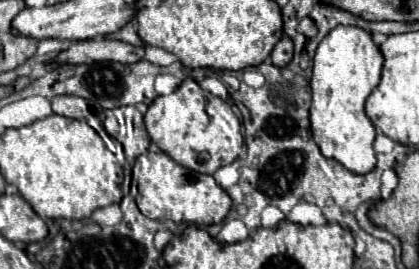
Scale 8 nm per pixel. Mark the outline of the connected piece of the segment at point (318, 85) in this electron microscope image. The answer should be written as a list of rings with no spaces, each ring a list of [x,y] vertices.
[[[357,26],[333,28],[321,40],[312,59],[312,104],[309,110],[311,134],[325,158],[337,160],[353,174],[367,174],[377,164],[373,152],[377,132],[367,118],[365,102],[381,80],[381,66],[383,56],[373,44],[371,34]]]

